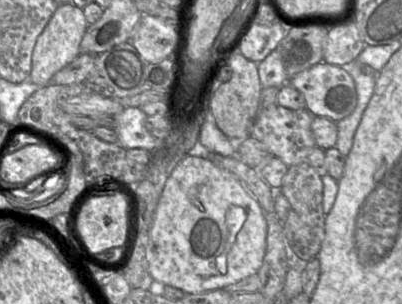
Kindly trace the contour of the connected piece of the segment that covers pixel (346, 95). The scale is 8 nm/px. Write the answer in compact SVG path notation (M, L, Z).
M322 61L290 78L289 83L303 94L313 116L339 121L350 115L357 105L354 79L342 66Z

